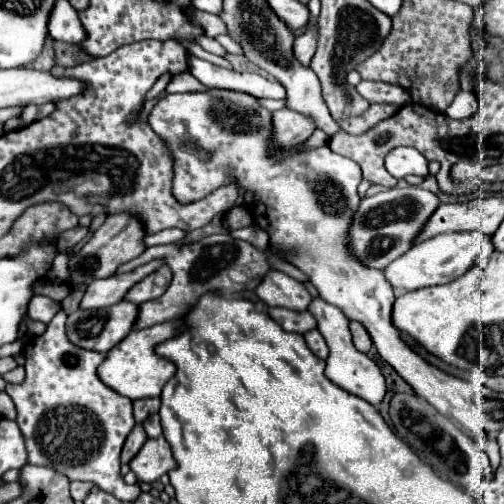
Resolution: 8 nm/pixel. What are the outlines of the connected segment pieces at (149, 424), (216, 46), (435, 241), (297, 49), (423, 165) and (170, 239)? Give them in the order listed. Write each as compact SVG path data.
M158 414L150 416L150 420L146 420L146 424L142 424L142 426L144 426L148 438L160 438L160 436L162 436L162 428L160 428L160 418L158 418Z
M201 35L196 39L196 42L200 44L204 50L210 53L221 57L224 57L226 55L224 48L213 38L209 38L206 35Z
M448 232L448 234L426 240L426 244L412 246L406 254L402 254L400 258L396 258L392 264L388 264L384 268L384 276L392 284L392 288L406 290L406 292L426 288L426 286L448 284L448 282L460 278L472 266L472 260L480 252L482 254L494 252L490 236L486 236L482 232Z
M318 24L310 26L304 34L300 34L294 40L294 56L298 56L298 60L302 64L310 64L310 60L316 52L316 46L318 46Z
M396 148L386 156L386 170L394 178L404 178L408 174L426 176L428 160L414 148Z
M168 228L156 234L146 234L144 236L144 244L146 246L154 246L154 244L178 244L186 238L186 232L180 228Z

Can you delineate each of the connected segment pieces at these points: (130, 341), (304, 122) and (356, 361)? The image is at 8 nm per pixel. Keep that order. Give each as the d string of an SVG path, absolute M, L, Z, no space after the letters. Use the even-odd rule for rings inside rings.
M172 320L172 322L162 322L156 324L154 328L146 330L132 330L120 344L116 344L104 358L104 362L98 366L98 376L100 380L112 388L114 392L130 398L130 400L140 400L140 398L156 398L160 396L164 384L174 376L174 366L172 362L166 362L156 356L154 346L162 342L164 338L172 338L182 330L182 322Z
M282 108L278 112L274 112L274 142L278 146L302 146L314 132L316 124L312 120L312 116L304 116L296 110L290 108Z
M316 296L308 310L312 312L312 316L316 318L318 322L318 332L324 336L328 348L330 348L330 356L326 360L326 376L338 384L340 388L364 398L366 402L370 402L372 406L378 406L386 394L386 382L384 382L384 376L380 372L380 368L362 352L358 352L352 344L352 336L350 336L350 330L348 330L348 318L342 314L342 310L334 304L328 304L326 300L322 300L320 296Z

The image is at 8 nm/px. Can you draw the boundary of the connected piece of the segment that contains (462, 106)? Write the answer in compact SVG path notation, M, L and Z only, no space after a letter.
M460 90L454 102L446 108L446 114L454 120L464 120L464 118L472 118L478 110L480 110L480 100L472 92Z

